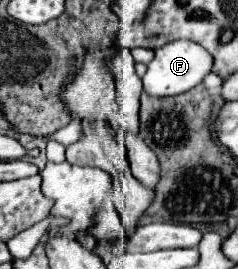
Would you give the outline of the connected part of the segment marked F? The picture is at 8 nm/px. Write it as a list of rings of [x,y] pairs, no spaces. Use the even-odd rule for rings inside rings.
[[[175,40],[155,50],[155,58],[149,62],[149,68],[143,76],[143,88],[151,96],[175,96],[201,84],[205,74],[211,72],[211,66],[213,58],[201,44],[195,44],[191,40]]]

